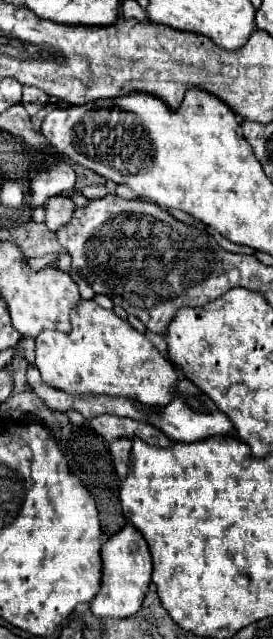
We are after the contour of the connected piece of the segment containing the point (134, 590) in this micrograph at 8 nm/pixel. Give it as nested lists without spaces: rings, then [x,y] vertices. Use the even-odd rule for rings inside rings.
[[[127,524],[123,530],[113,534],[101,548],[101,558],[103,558],[103,580],[101,580],[101,590],[91,602],[91,612],[97,618],[109,618],[109,620],[123,620],[133,616],[141,604],[143,598],[149,590],[151,584],[151,568],[153,568],[153,558],[149,552],[149,546],[141,532]]]

